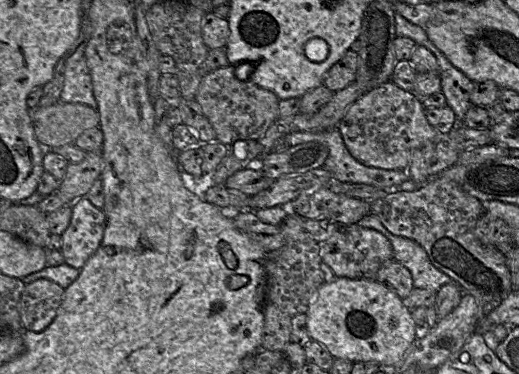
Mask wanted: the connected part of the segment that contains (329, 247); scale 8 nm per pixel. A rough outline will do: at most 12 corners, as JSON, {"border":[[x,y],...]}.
{"border":[[341,225],[318,244],[336,277],[376,280],[393,258],[384,235]]}

